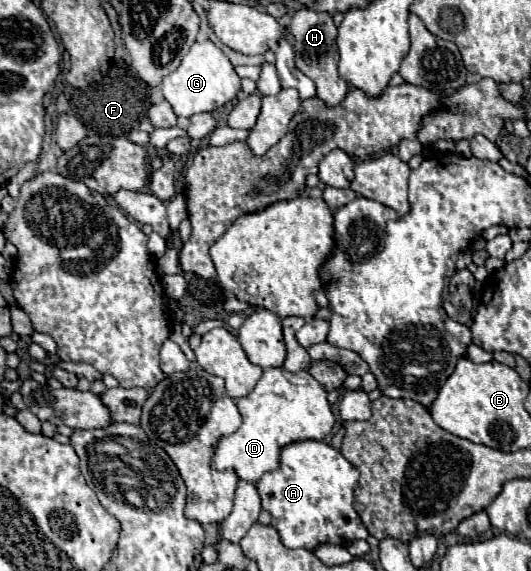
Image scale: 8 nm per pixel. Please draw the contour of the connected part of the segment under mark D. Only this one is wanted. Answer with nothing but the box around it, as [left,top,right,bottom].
[213,368,335,482]

